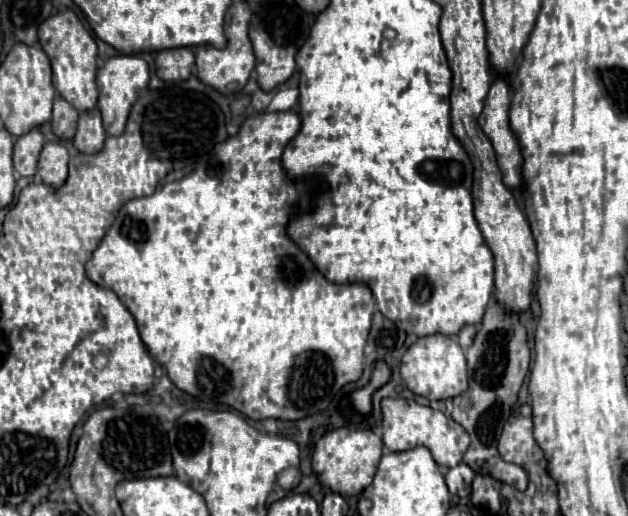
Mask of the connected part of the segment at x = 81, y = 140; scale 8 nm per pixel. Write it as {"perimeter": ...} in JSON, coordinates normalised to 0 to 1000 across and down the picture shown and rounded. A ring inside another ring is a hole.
{"perimeter":[[[145,211],[145,215],[129,219],[123,258],[116,269],[119,289],[129,297],[151,297],[151,293],[161,293],[164,273],[167,273],[167,250],[161,238],[158,211]]]}

